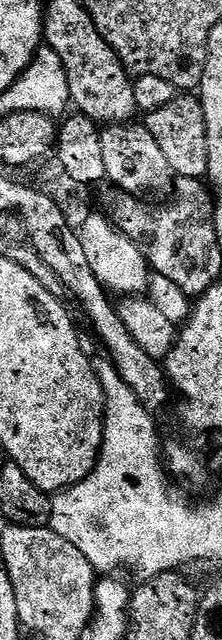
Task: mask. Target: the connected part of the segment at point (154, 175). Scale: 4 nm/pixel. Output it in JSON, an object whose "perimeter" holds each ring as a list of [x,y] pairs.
{"perimeter":[[[137,121],[110,123],[101,127],[101,146],[105,179],[113,182],[118,192],[138,197],[153,197],[156,191],[165,191],[174,186],[175,176],[163,149],[151,137],[144,125]]]}

